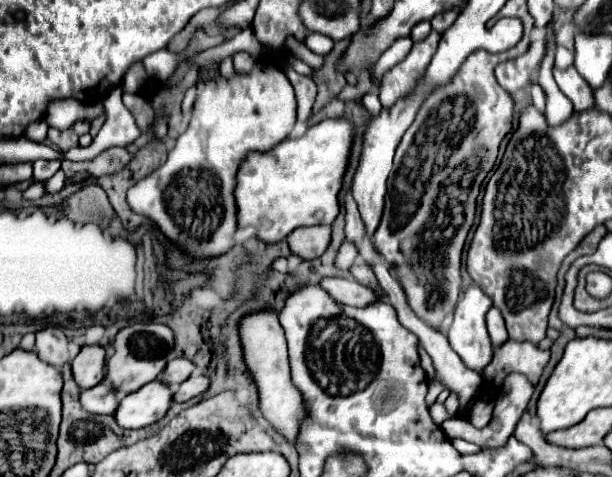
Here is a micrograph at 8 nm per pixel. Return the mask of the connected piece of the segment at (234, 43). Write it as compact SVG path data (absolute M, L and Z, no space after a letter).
M244 28L240 30L232 40L228 40L226 44L218 46L218 48L210 48L210 50L204 50L204 54L200 54L200 62L196 62L198 66L202 66L206 60L210 58L226 58L226 56L234 56L236 52L248 52L254 60L262 58L262 46L260 42L256 42L256 36L250 32L250 28Z

